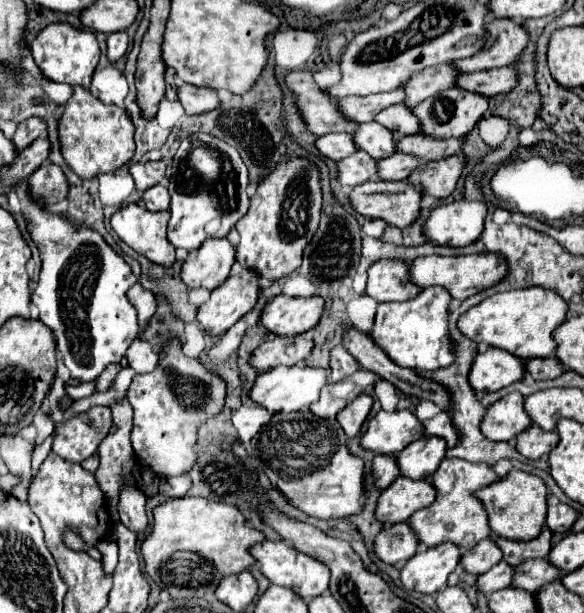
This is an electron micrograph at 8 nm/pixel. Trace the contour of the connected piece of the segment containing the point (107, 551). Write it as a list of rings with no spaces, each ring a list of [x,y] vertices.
[[[100,542],[96,544],[96,548],[102,554],[102,566],[106,574],[112,574],[116,564],[118,564],[118,546],[114,542]]]

